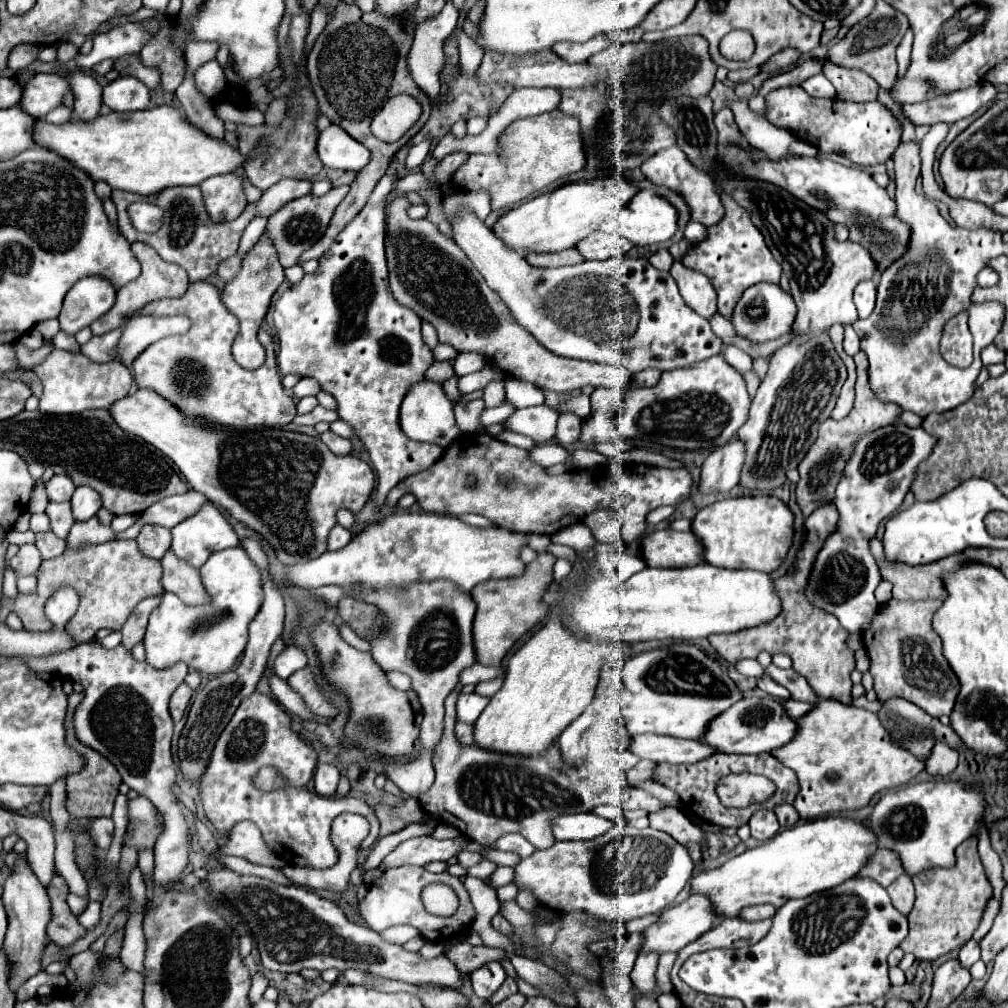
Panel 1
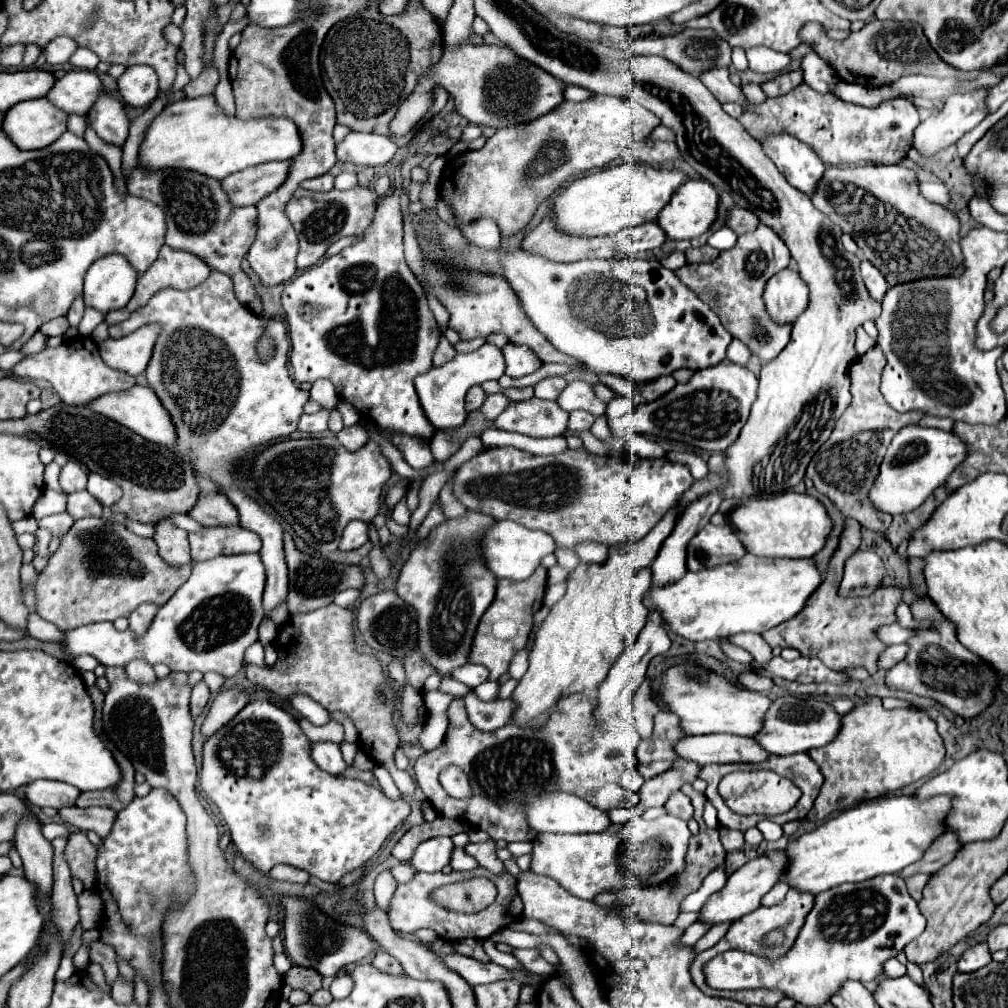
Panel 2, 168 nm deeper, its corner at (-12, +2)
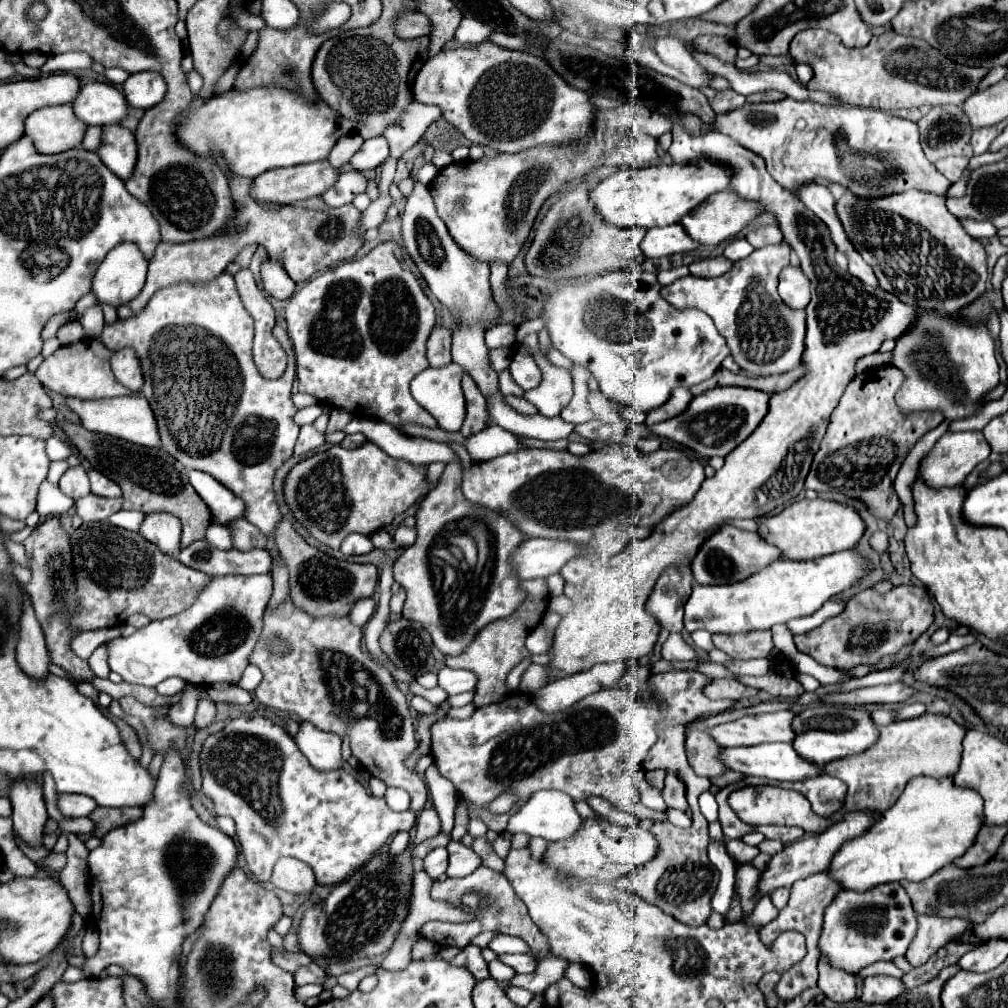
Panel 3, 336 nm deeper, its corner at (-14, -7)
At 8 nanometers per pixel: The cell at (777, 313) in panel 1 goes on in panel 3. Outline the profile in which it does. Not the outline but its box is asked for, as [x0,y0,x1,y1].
[779,265,811,309]

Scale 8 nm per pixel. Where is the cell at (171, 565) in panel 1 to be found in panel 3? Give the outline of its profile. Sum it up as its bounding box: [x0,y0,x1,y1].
[139,513,181,555]

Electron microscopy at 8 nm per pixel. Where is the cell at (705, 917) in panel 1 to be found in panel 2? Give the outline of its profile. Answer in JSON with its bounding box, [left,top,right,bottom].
[699,850,787,926]

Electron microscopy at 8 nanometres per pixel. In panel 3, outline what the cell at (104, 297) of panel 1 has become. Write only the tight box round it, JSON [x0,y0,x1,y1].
[93,243,147,305]

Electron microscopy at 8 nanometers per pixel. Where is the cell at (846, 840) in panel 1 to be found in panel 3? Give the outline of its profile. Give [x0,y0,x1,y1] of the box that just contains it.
[829,777,983,891]

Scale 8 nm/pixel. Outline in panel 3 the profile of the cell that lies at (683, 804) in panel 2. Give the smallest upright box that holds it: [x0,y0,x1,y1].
[661,771,689,811]

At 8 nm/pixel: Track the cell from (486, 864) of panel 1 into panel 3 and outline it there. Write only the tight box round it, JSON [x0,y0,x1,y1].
[493,831,513,859]

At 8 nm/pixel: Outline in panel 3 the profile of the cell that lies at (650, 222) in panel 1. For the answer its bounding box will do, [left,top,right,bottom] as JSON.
[681,189,763,245]

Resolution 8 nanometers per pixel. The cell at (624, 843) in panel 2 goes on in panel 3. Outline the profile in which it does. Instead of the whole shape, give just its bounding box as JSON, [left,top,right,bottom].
[543,815,657,883]

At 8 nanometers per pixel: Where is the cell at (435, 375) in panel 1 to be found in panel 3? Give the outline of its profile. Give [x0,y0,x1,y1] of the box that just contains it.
[427,325,451,367]

